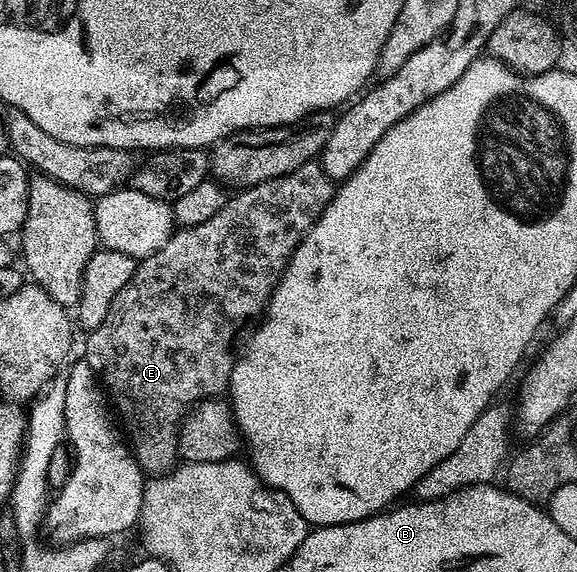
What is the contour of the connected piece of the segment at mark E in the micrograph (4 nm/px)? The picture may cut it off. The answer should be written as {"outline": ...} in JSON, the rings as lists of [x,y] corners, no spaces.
{"outline":[[[318,162],[300,166],[296,170],[292,170],[292,174],[287,176],[272,178],[268,182],[260,182],[251,188],[235,191],[227,199],[225,206],[216,210],[216,214],[212,214],[212,218],[208,218],[208,222],[200,222],[200,226],[192,226],[191,228],[178,228],[168,238],[168,242],[164,242],[164,246],[160,246],[160,250],[156,250],[156,254],[137,261],[128,286],[124,286],[124,290],[120,290],[120,294],[112,302],[108,318],[87,335],[90,337],[86,340],[84,359],[90,363],[92,370],[98,375],[103,389],[108,393],[109,399],[116,405],[116,412],[120,420],[120,415],[122,415],[123,421],[121,420],[121,423],[127,424],[124,432],[128,437],[128,443],[147,477],[162,476],[175,467],[176,461],[179,459],[178,429],[182,423],[182,417],[201,400],[221,397],[229,389],[230,375],[236,359],[234,343],[237,342],[242,327],[249,320],[255,319],[254,321],[257,321],[265,313],[266,305],[270,303],[270,295],[274,292],[278,281],[281,280],[282,271],[286,268],[286,263],[290,261],[291,254],[294,253],[296,246],[306,236],[306,231],[318,221],[320,213],[330,205],[330,200],[334,197],[335,191],[335,181],[331,180],[328,174],[324,174],[321,163]]]}

